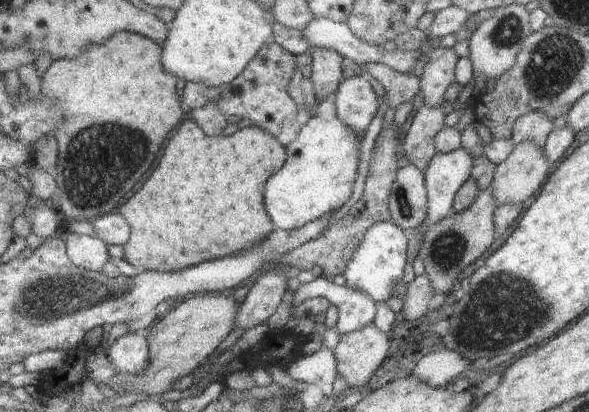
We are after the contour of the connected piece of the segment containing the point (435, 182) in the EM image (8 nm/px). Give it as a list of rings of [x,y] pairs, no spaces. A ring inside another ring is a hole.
[[[460,147],[450,153],[437,153],[423,172],[429,197],[428,217],[425,223],[422,224],[424,234],[452,213],[454,194],[462,187],[464,181],[470,177],[472,161],[472,157]]]

